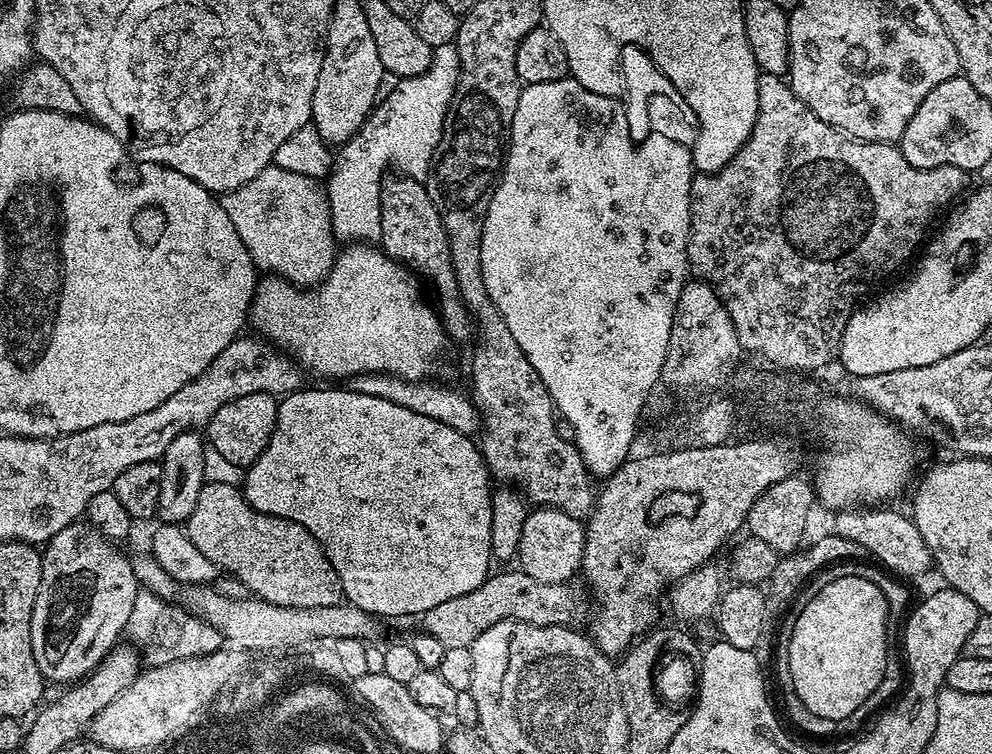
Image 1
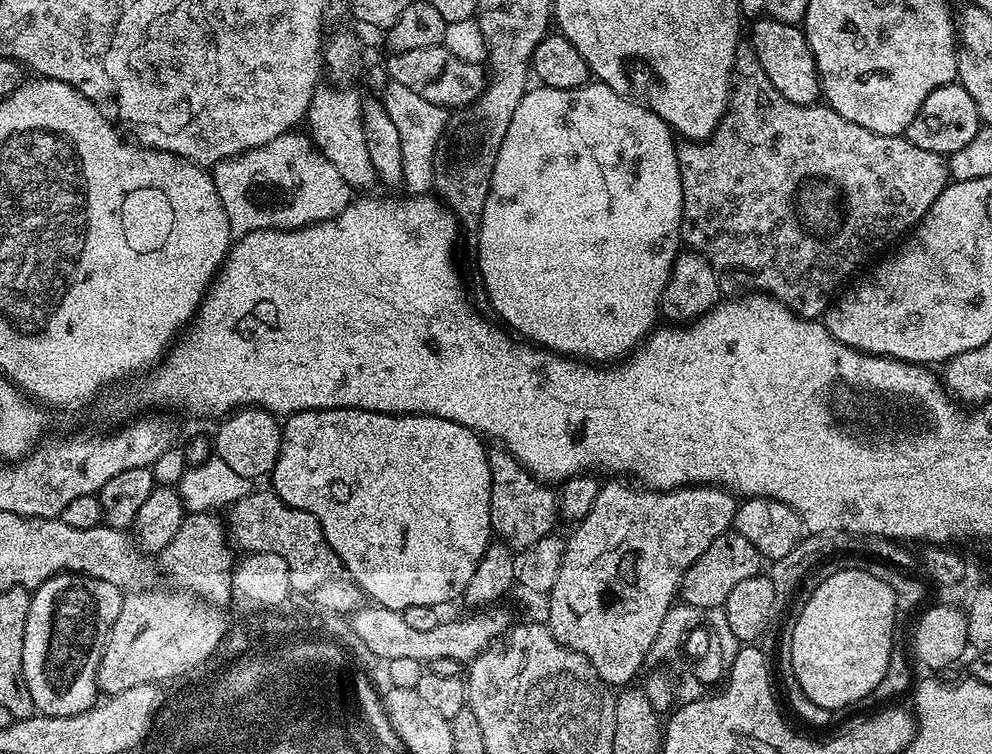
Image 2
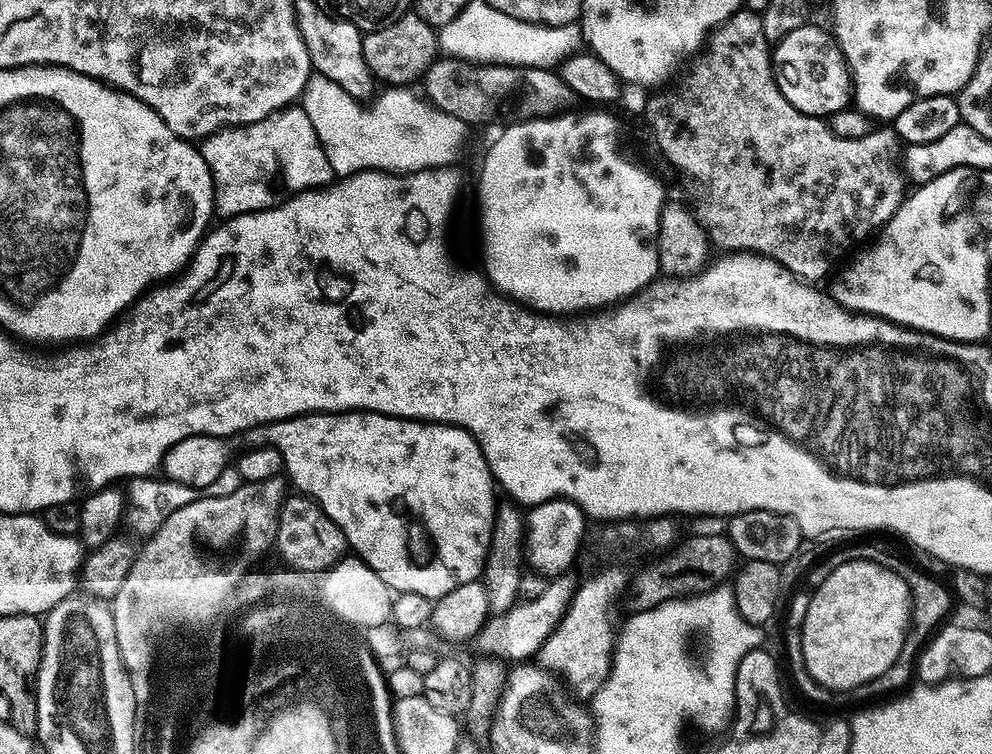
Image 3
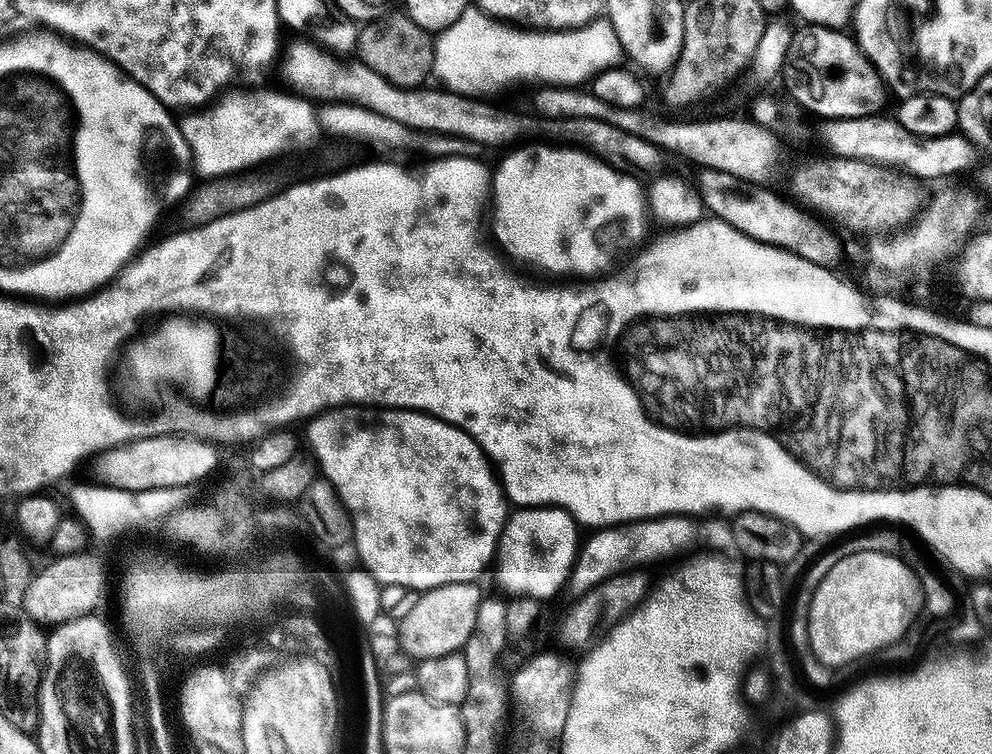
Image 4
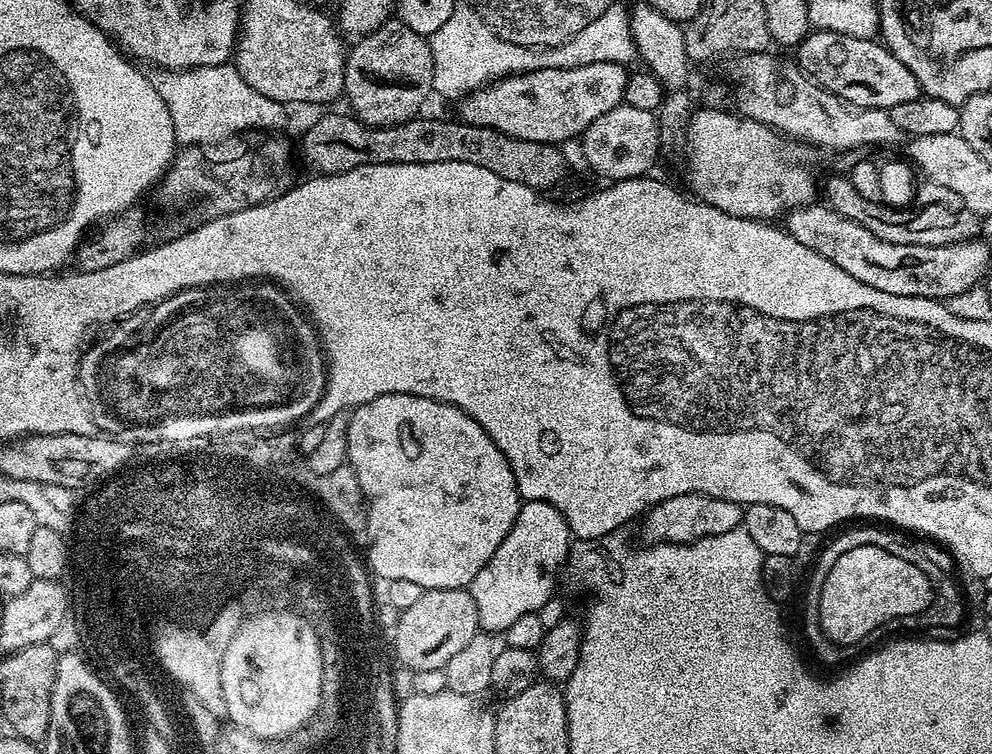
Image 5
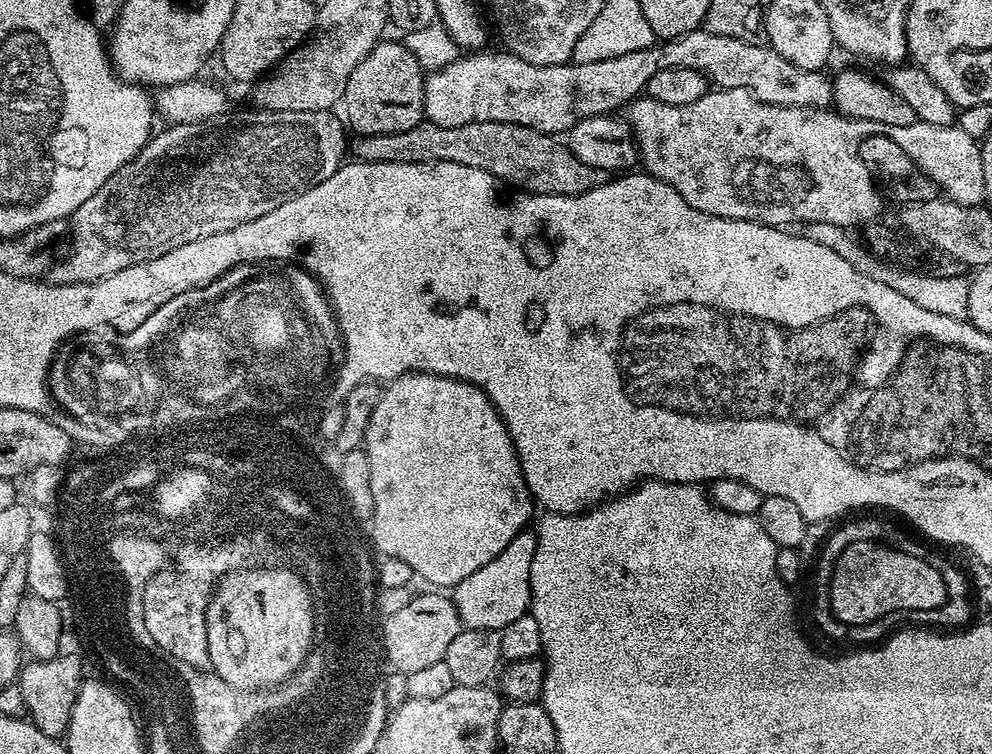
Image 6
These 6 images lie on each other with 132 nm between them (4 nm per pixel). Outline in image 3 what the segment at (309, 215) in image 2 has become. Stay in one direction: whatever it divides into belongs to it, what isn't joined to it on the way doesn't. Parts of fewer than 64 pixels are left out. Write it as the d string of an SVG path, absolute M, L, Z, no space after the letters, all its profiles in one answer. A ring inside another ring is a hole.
M300 106L281 108L258 122L241 124L239 128L222 128L203 141L202 151L213 180L221 189L228 188L228 192L216 193L216 212L224 218L274 208L285 199L286 193L311 192L334 180L318 135ZM276 175L280 175L281 185L268 184Z

